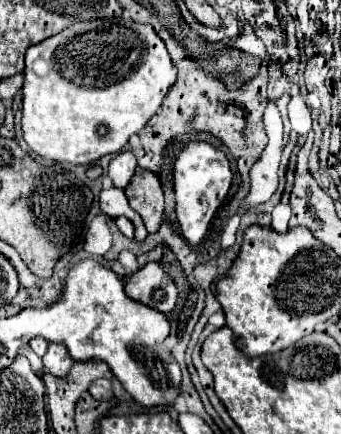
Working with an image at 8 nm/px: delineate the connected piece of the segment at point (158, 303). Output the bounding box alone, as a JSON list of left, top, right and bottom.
[126,261,176,313]

